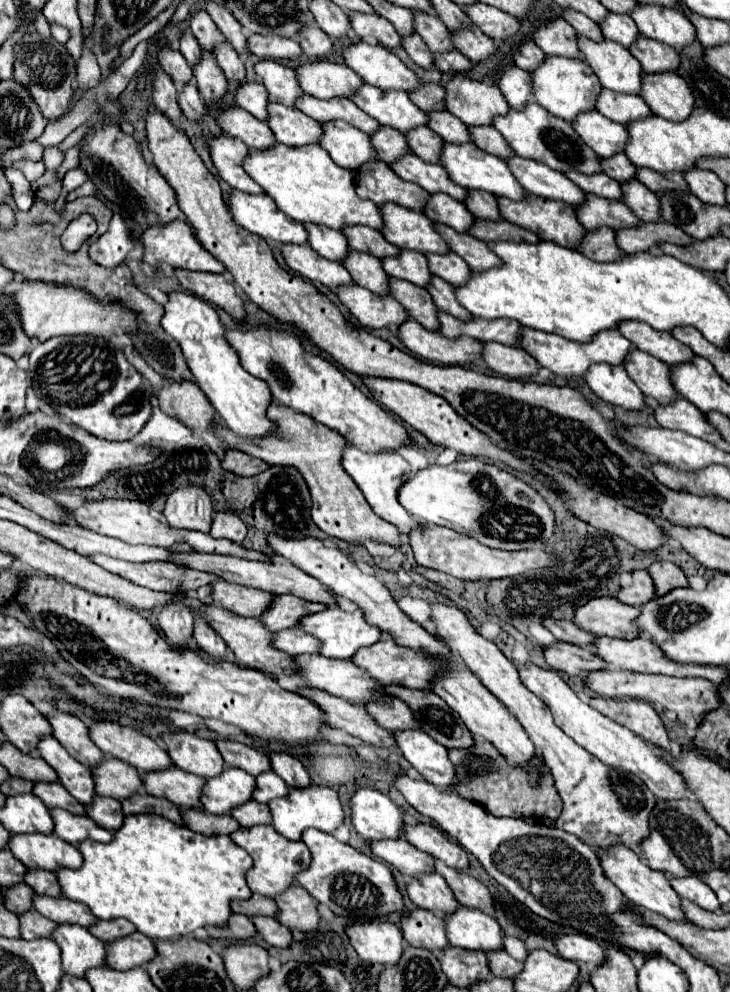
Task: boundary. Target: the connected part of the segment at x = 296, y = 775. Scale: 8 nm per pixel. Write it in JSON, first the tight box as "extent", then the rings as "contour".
{"extent":[270,752,312,788],"contour":[[[278,752],[278,754],[270,754],[270,762],[272,762],[272,770],[290,786],[290,788],[306,788],[312,786],[312,780],[308,776],[308,772],[304,770],[302,762],[286,752]]]}

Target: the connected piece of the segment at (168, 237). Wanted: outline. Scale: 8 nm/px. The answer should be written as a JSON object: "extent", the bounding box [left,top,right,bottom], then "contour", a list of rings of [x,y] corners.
{"extent":[142,220,226,274],"contour":[[[174,220],[168,224],[154,224],[150,226],[144,236],[142,236],[142,244],[144,244],[144,260],[158,268],[160,262],[172,264],[174,268],[186,268],[186,270],[202,270],[202,272],[216,272],[216,274],[224,274],[226,268],[220,260],[216,260],[192,234],[192,228],[182,222],[182,220]]]}

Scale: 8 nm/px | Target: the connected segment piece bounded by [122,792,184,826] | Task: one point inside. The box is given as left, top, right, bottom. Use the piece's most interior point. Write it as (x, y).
(142, 803)

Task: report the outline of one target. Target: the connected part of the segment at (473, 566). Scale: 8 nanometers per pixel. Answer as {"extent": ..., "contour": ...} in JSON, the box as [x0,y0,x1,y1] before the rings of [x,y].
{"extent":[408,524,554,580],"contour":[[[422,524],[422,528],[416,528],[412,536],[408,536],[408,542],[412,546],[412,552],[416,556],[416,562],[426,568],[434,568],[446,574],[452,574],[456,578],[464,580],[496,580],[496,578],[510,578],[516,574],[522,574],[526,570],[536,570],[536,568],[548,568],[554,564],[554,556],[546,554],[542,548],[538,550],[518,550],[518,552],[506,552],[506,550],[496,550],[480,544],[478,540],[448,530],[440,526],[430,526]]]}

